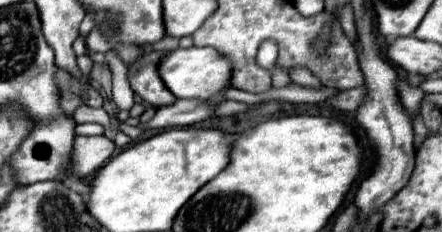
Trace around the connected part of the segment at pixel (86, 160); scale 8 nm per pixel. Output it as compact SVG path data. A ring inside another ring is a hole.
M75 136L73 168L75 174L85 180L93 176L115 152L115 144L105 136Z

